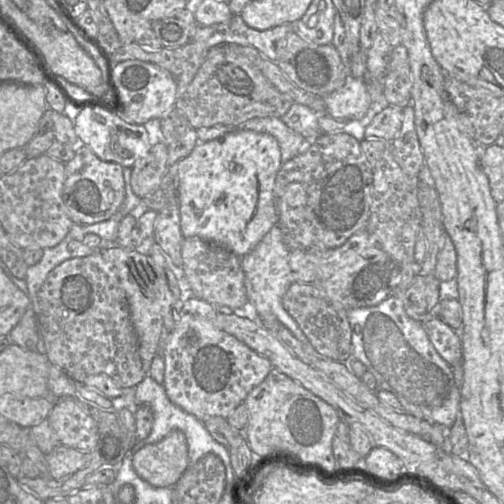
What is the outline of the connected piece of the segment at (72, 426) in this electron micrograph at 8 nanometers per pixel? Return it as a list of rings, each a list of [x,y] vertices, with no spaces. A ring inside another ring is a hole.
[[[75,398],[54,402],[47,420],[62,445],[80,451],[95,449],[99,437],[97,424]]]

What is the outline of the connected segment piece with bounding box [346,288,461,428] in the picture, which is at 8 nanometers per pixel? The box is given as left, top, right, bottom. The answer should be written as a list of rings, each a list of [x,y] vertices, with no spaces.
[[[394,290],[380,304],[346,311],[351,328],[352,357],[364,364],[375,377],[378,389],[391,392],[406,413],[421,420],[451,428],[460,409],[461,389],[454,381],[453,370],[437,353],[422,323],[409,318],[404,310],[405,291]]]

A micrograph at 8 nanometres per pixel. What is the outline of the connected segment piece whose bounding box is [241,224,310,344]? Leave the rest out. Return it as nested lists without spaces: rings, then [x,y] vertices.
[[[275,224],[250,253],[241,257],[248,304],[255,316],[275,315],[302,344],[310,344],[296,321],[282,305],[284,294],[294,282],[294,277],[290,271],[289,253],[290,250],[283,241],[281,229],[278,224]]]

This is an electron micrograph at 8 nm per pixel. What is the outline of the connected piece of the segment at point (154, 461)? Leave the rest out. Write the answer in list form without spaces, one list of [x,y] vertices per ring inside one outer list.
[[[174,431],[158,443],[146,445],[133,453],[133,467],[136,473],[155,487],[174,487],[190,467],[186,436]]]

